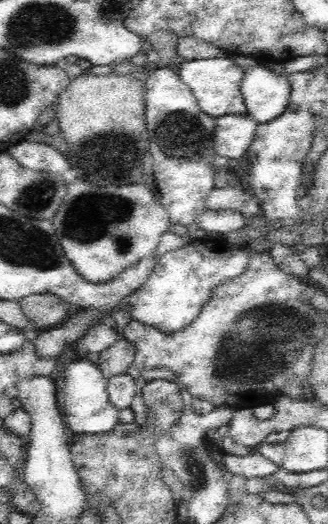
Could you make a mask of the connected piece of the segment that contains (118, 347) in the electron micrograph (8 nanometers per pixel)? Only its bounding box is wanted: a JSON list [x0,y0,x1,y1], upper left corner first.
[97,336,135,380]

